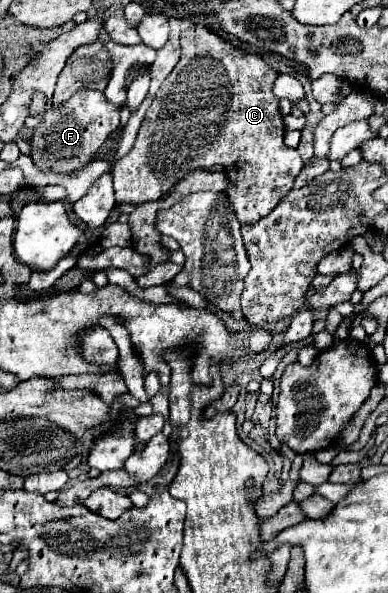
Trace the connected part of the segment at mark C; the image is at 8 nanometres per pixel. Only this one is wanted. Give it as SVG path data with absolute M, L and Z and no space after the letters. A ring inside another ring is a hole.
M192 24L188 30L182 32L180 36L180 46L182 46L182 56L180 56L180 62L176 64L176 68L166 76L164 84L160 86L152 106L148 108L146 116L144 116L144 122L138 130L138 136L136 136L136 142L132 146L132 150L122 156L116 166L112 168L112 176L114 176L114 192L116 192L116 202L118 204L132 204L132 206L138 206L138 204L144 204L144 202L150 202L150 200L158 200L162 198L176 182L180 182L186 174L190 174L190 170L198 170L198 168L204 168L204 170L212 170L214 166L222 166L224 168L224 174L226 174L226 194L228 198L234 202L234 212L238 214L238 220L242 224L246 222L256 222L258 218L270 214L270 210L280 202L282 196L286 196L290 190L292 190L292 184L294 184L294 178L298 176L300 168L304 166L300 154L294 150L294 148L288 148L284 144L284 124L282 124L282 114L280 114L280 108L278 108L278 98L272 94L272 84L274 84L274 78L278 76L278 72L274 68L270 68L260 56L256 54L246 54L242 52L240 48L232 46L230 42L222 40L218 34L212 34L208 28L204 28L202 24Z

